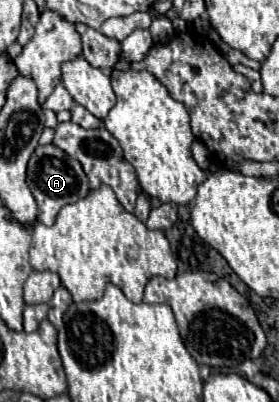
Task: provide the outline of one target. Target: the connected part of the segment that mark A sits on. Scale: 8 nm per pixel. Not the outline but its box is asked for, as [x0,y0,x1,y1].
[27,145,89,225]

